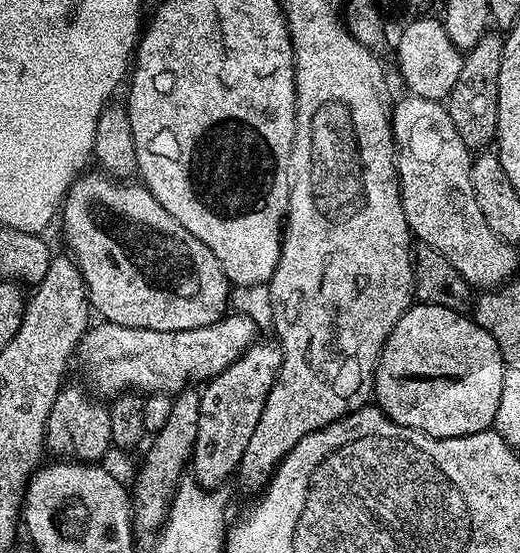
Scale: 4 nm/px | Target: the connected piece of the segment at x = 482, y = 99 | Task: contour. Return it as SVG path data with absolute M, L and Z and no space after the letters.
M488 33L473 45L463 56L461 77L457 77L457 85L453 85L445 106L457 133L461 133L461 141L472 149L487 149L496 142L497 101L499 100L499 74L501 73L501 57L503 56L502 34Z

